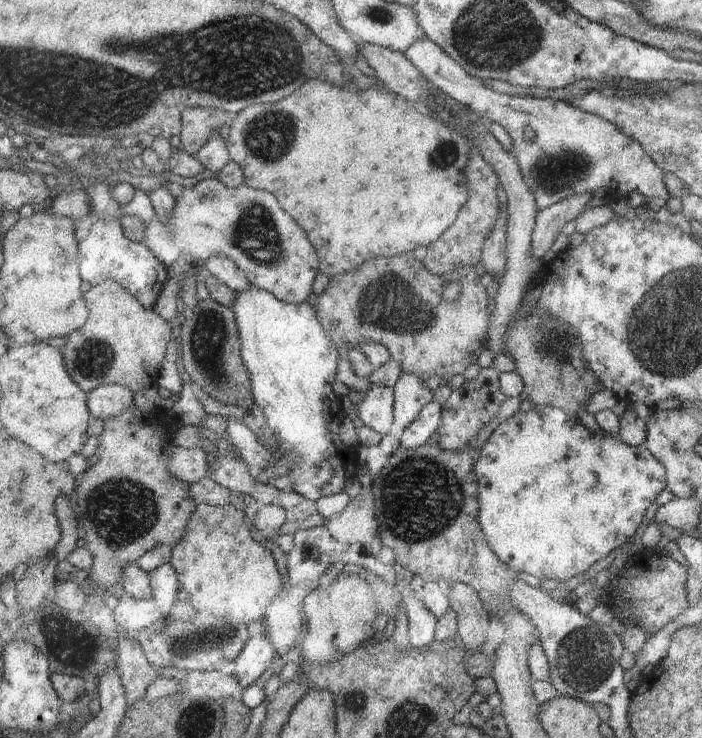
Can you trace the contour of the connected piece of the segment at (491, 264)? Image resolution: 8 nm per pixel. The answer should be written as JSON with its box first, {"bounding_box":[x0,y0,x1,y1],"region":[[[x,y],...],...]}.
{"bounding_box":[482,212,509,282],"region":[[[500,212],[496,229],[488,236],[482,250],[482,264],[487,272],[497,276],[498,282],[504,277],[508,263],[508,218],[509,213]]]}

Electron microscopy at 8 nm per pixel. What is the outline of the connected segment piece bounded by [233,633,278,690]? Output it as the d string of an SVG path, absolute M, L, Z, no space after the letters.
M267 633L253 637L246 644L244 651L234 662L235 676L239 679L244 690L258 682L272 665L278 662L276 650Z

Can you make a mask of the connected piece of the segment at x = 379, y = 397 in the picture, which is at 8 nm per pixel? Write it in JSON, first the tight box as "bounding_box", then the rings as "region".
{"bounding_box":[355,385,394,435],"region":[[[372,385],[364,400],[355,407],[365,425],[382,435],[390,434],[394,420],[394,389]]]}

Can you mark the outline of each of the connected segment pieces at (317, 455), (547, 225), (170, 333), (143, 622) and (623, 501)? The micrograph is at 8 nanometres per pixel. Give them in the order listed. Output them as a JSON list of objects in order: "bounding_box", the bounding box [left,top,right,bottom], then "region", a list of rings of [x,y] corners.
[{"bounding_box":[232,285,362,501],"region":[[[251,285],[246,291],[237,294],[234,300],[234,307],[232,308],[236,314],[236,321],[240,328],[240,335],[243,340],[242,356],[244,363],[249,369],[252,376],[252,391],[255,396],[255,403],[262,409],[265,416],[265,422],[274,431],[274,435],[277,438],[277,446],[284,455],[289,457],[291,467],[290,477],[293,479],[293,490],[297,491],[299,495],[302,495],[305,499],[318,501],[320,498],[336,495],[345,492],[344,488],[348,484],[348,480],[355,477],[357,472],[357,461],[361,460],[362,451],[358,447],[348,447],[341,441],[341,434],[339,434],[339,428],[341,428],[341,420],[345,418],[348,412],[345,409],[345,404],[342,402],[342,397],[338,397],[333,390],[333,382],[335,382],[336,374],[338,373],[338,360],[344,352],[333,341],[332,338],[325,332],[324,325],[321,324],[318,312],[315,307],[309,306],[308,303],[301,303],[296,305],[279,300],[276,296],[273,296],[272,292],[259,288],[257,285]]]},{"bounding_box":[531,193,591,262],"region":[[[585,193],[573,199],[565,199],[545,210],[538,210],[537,216],[535,216],[535,228],[531,234],[531,238],[533,238],[531,240],[531,258],[533,260],[542,262],[544,253],[553,246],[557,236],[563,232],[565,224],[569,224],[583,212],[583,208],[589,204],[591,197],[590,193]]]},{"bounding_box":[63,279,177,393],"region":[[[113,279],[91,286],[84,295],[90,310],[87,326],[79,332],[70,334],[69,341],[63,348],[65,364],[73,380],[77,380],[85,392],[91,392],[105,384],[123,385],[129,387],[134,393],[145,390],[147,386],[157,387],[159,373],[167,354],[167,346],[171,338],[175,337],[177,325],[166,321],[154,309],[145,308],[124,285]]]},{"bounding_box":[114,592,164,634],"region":[[[127,592],[119,599],[114,613],[120,626],[128,633],[135,634],[153,626],[164,616],[158,600],[153,595],[140,599]]]},{"bounding_box":[476,405,666,582],"region":[[[536,405],[534,409],[527,412],[519,410],[518,413],[499,424],[480,451],[476,472],[479,484],[479,500],[481,500],[479,524],[483,526],[493,552],[505,564],[509,564],[516,575],[525,576],[535,581],[548,578],[549,580],[560,580],[561,582],[569,580],[569,578],[573,578],[577,574],[587,572],[595,562],[607,558],[613,550],[628,547],[629,538],[633,538],[637,534],[637,526],[639,526],[647,506],[655,500],[655,496],[661,490],[665,489],[666,477],[664,465],[643,444],[638,447],[627,444],[623,442],[620,435],[606,433],[596,435],[589,428],[580,424],[575,415],[552,405]]]}]

